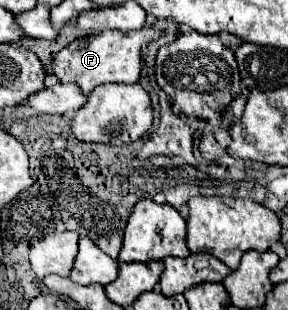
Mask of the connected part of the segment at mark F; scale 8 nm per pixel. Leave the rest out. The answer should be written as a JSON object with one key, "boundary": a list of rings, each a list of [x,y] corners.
{"boundary":[[[154,27],[140,31],[104,31],[72,41],[52,61],[52,73],[60,83],[76,83],[84,95],[102,83],[136,83],[140,77],[140,51],[142,45],[158,39],[162,33]]]}

